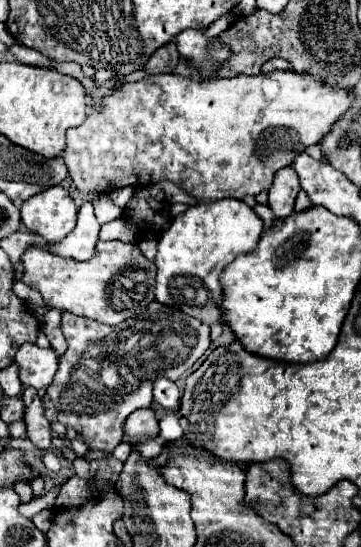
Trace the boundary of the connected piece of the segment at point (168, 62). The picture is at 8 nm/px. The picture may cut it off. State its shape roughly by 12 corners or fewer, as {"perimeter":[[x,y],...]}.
{"perimeter":[[175,42],[159,48],[145,64],[147,74],[173,72]]}

